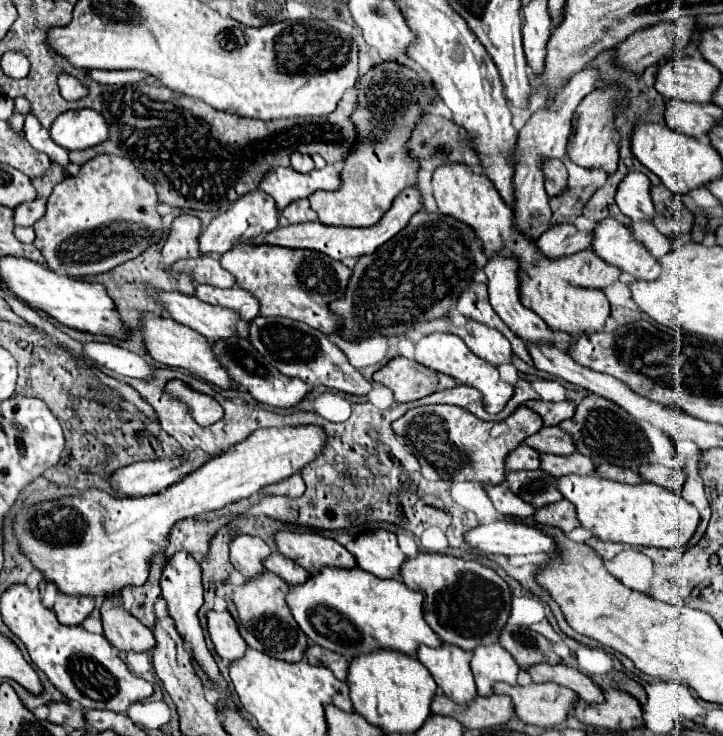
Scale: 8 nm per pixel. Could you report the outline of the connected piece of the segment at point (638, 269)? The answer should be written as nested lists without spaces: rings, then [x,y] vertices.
[[[604,218],[596,224],[590,250],[604,262],[640,280],[656,280],[662,272],[658,260],[644,248],[644,244],[634,240],[628,226],[614,218]]]

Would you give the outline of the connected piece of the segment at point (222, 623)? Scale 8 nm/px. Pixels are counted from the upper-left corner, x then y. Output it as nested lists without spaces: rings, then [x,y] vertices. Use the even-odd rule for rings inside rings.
[[[228,610],[208,612],[208,632],[216,654],[224,660],[238,660],[248,650],[248,644],[238,632],[238,624]]]

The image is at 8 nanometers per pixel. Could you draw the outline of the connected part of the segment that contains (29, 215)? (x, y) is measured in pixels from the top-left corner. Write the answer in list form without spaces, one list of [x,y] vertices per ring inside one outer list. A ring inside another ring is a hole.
[[[36,198],[28,204],[20,204],[14,210],[14,224],[16,226],[32,226],[38,218],[42,218],[46,212],[46,200],[44,198]]]

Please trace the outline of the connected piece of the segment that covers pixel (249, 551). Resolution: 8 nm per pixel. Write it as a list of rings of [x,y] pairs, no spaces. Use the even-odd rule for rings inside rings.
[[[244,534],[230,544],[230,562],[248,580],[260,576],[266,570],[264,560],[268,558],[268,554],[272,554],[272,548],[256,536]]]

